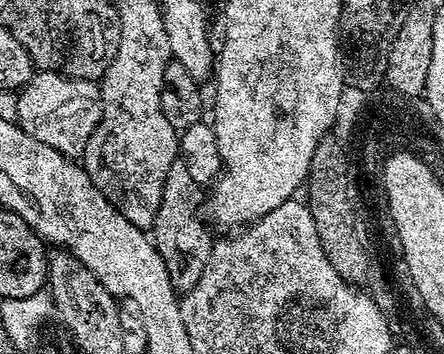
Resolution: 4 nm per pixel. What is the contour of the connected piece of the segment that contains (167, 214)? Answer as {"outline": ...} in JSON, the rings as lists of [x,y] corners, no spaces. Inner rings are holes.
{"outline":[[[177,158],[170,166],[170,174],[166,176],[166,186],[162,194],[160,209],[156,212],[154,225],[154,243],[162,258],[169,262],[180,260],[192,278],[199,278],[204,273],[212,257],[214,236],[208,233],[208,228],[196,217],[200,203],[205,203],[206,196],[202,193],[202,185],[190,178],[190,170],[183,159]]]}

